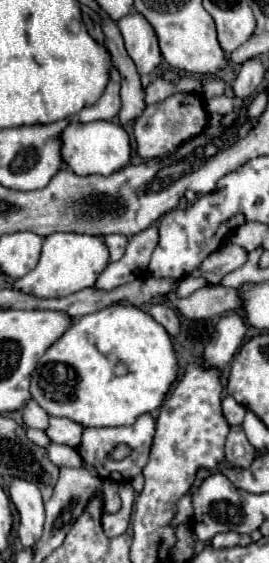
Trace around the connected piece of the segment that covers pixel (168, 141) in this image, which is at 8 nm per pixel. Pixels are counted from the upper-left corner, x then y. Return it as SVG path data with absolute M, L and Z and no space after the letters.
M177 92L161 104L147 106L141 118L135 122L137 154L145 160L167 156L169 152L175 152L185 140L199 136L207 128L207 124L209 124L209 116L207 116L203 98L195 92Z

